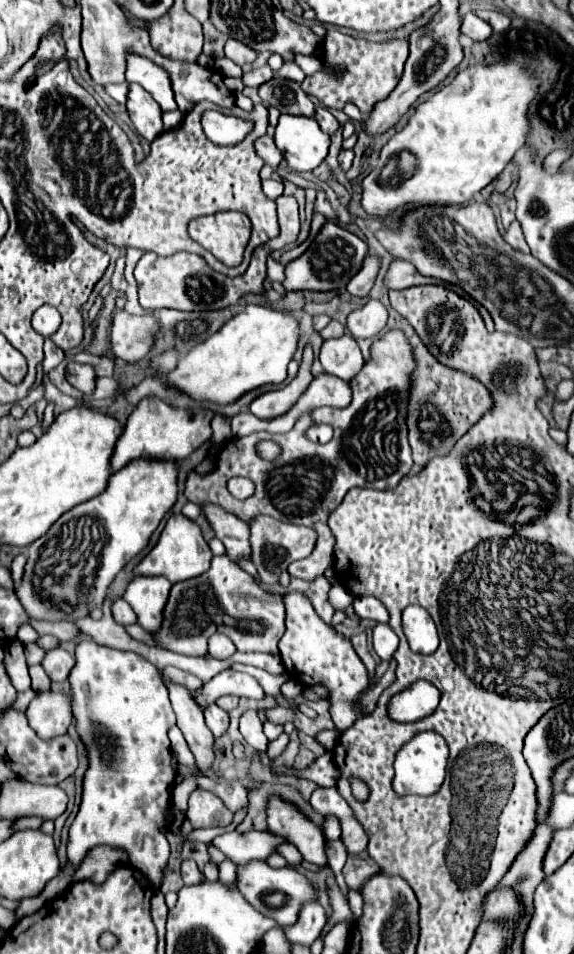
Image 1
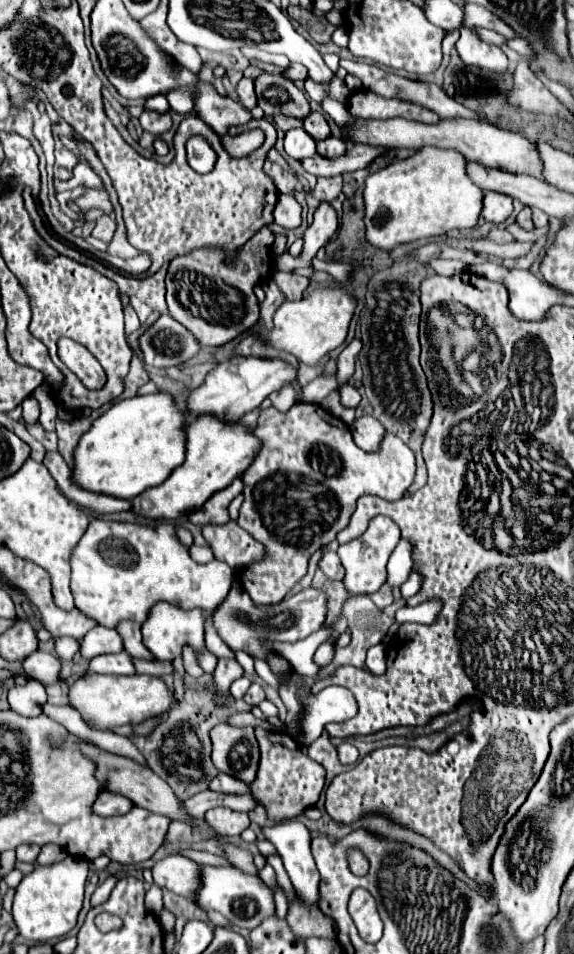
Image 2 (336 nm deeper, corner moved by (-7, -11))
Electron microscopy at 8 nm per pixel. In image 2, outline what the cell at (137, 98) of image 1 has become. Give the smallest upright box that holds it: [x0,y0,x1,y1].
[140,111,172,137]

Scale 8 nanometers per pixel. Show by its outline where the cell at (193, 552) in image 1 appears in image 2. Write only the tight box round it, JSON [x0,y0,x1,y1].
[72,519,232,627]

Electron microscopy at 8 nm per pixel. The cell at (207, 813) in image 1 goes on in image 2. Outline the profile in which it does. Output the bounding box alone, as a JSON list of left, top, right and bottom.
[204,807,250,837]

